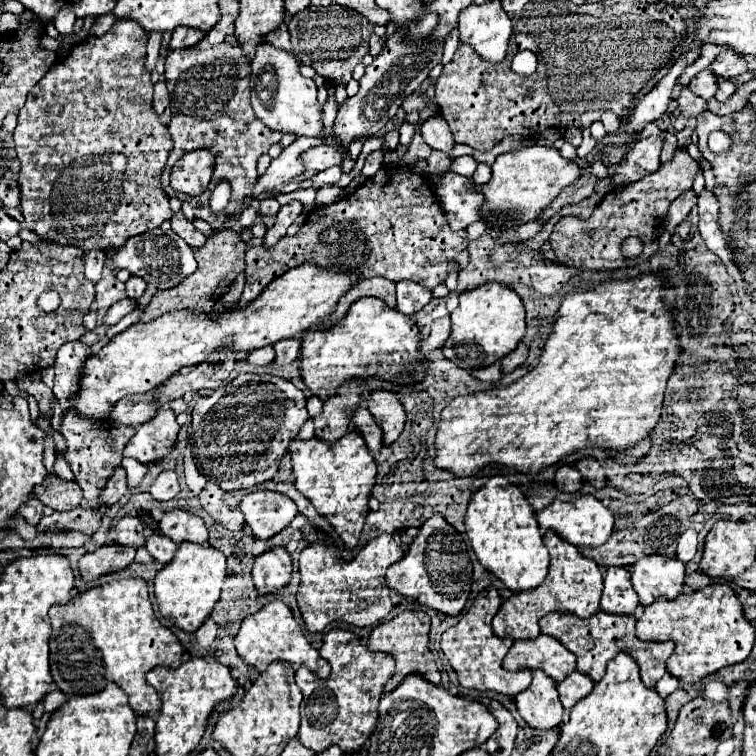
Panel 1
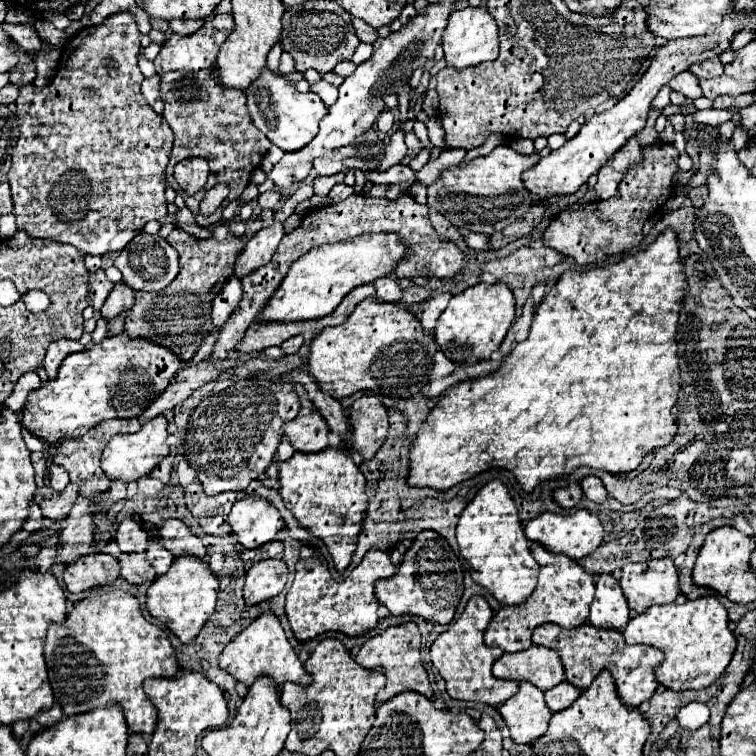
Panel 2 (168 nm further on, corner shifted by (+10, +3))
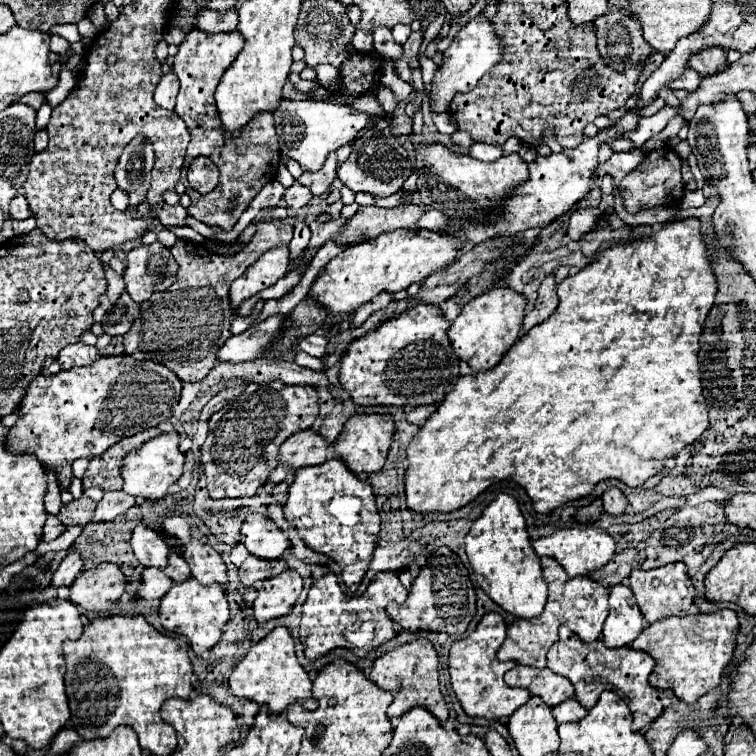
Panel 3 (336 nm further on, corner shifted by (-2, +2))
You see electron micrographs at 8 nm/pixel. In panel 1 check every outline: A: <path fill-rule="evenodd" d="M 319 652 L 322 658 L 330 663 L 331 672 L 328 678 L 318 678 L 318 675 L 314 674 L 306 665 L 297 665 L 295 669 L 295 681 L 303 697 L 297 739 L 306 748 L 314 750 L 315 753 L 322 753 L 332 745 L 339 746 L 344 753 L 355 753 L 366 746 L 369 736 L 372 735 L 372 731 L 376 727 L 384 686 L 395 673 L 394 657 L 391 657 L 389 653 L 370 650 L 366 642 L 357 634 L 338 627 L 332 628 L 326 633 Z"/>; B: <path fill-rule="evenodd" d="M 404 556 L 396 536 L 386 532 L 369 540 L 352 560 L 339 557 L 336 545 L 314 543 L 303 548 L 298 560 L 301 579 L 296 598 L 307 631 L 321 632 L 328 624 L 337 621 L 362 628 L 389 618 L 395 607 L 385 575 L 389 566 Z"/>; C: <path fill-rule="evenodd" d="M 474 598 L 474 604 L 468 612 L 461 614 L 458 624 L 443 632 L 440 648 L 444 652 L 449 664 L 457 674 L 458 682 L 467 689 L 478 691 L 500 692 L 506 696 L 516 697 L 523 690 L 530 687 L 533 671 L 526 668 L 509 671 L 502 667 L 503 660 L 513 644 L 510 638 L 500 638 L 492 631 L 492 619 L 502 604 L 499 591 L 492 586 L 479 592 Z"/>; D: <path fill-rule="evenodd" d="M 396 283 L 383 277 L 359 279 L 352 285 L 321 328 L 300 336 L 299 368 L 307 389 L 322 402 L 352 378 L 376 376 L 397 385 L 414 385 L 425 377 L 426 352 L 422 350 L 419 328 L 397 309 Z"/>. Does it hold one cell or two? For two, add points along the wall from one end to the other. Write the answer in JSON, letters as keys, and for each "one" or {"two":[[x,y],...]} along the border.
{"A":"one","B":"one","C":"one","D":{"two":[[396,309],[390,307],[378,297],[362,296],[348,308],[337,322],[323,326]]}}

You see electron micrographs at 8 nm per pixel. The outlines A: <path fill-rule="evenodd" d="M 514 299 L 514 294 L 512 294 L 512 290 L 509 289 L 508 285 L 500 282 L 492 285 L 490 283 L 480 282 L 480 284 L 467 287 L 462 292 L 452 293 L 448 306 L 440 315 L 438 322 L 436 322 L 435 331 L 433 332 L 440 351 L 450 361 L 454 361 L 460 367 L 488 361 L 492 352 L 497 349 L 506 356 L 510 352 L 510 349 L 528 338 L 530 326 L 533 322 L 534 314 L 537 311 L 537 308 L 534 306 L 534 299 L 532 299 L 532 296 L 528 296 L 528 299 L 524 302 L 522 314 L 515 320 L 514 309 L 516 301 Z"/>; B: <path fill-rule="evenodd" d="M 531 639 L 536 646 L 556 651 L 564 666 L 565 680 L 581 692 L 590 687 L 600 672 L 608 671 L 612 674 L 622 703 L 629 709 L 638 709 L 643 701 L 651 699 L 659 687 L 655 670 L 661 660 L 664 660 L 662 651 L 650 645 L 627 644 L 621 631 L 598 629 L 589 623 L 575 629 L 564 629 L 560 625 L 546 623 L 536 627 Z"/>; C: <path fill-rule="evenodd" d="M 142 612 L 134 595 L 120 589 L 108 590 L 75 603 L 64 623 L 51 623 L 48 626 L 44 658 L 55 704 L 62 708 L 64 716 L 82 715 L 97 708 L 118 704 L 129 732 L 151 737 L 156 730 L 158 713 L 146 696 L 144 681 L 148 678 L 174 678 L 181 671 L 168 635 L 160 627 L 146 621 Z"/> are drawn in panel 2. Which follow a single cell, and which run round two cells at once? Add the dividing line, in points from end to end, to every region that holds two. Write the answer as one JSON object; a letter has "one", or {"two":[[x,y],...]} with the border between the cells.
{"A":{"two":[[515,320],[507,329],[499,344],[499,348]]},"B":"one","C":"one"}

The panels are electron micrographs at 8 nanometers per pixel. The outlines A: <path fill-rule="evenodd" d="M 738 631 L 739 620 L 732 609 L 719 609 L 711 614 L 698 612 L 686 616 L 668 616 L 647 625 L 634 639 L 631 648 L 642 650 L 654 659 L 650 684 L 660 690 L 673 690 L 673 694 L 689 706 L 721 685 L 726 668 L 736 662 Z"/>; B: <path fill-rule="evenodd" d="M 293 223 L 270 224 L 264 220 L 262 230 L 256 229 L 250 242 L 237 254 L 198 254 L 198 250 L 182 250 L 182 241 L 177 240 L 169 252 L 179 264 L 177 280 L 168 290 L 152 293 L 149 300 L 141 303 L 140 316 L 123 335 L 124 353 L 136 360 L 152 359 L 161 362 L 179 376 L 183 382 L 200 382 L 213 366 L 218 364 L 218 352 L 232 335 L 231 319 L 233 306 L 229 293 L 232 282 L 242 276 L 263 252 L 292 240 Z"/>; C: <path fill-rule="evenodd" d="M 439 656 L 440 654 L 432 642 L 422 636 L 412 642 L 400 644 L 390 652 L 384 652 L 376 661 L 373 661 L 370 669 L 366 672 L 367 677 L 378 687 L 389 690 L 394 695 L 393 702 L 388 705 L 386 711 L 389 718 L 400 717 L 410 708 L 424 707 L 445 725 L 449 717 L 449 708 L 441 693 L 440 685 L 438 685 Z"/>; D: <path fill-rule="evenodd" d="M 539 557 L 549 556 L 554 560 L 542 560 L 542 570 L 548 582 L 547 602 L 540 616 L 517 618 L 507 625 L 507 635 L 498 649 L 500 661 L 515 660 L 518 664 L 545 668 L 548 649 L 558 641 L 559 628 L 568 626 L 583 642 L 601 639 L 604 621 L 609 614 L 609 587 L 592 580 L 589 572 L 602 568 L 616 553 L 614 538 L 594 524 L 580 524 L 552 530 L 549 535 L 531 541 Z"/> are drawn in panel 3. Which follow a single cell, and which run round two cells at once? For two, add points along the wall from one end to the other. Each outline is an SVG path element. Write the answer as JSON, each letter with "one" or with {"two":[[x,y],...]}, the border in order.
{"A":"one","B":"one","C":"one","D":{"two":[[554,560],[571,576],[588,575]]}}

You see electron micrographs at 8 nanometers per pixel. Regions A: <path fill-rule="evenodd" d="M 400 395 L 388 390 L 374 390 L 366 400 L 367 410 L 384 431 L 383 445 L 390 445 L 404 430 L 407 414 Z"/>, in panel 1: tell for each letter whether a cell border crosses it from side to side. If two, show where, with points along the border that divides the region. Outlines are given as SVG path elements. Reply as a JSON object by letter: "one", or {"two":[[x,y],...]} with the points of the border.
{"A":"one"}

